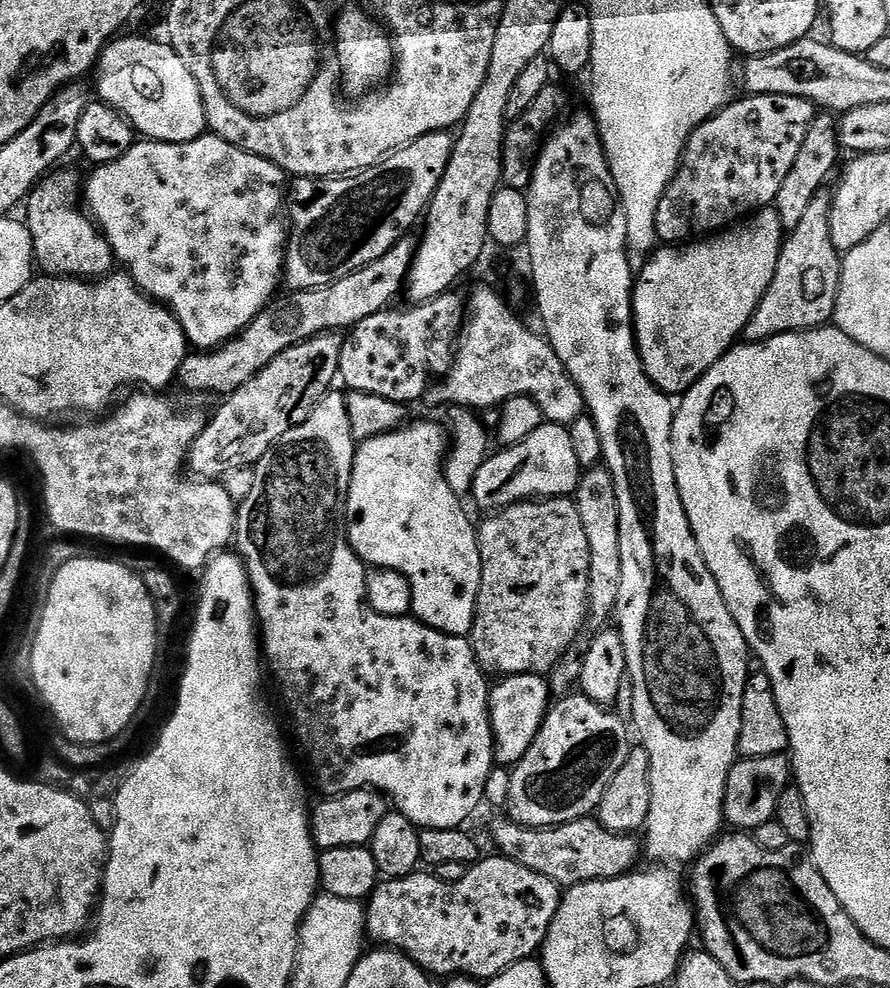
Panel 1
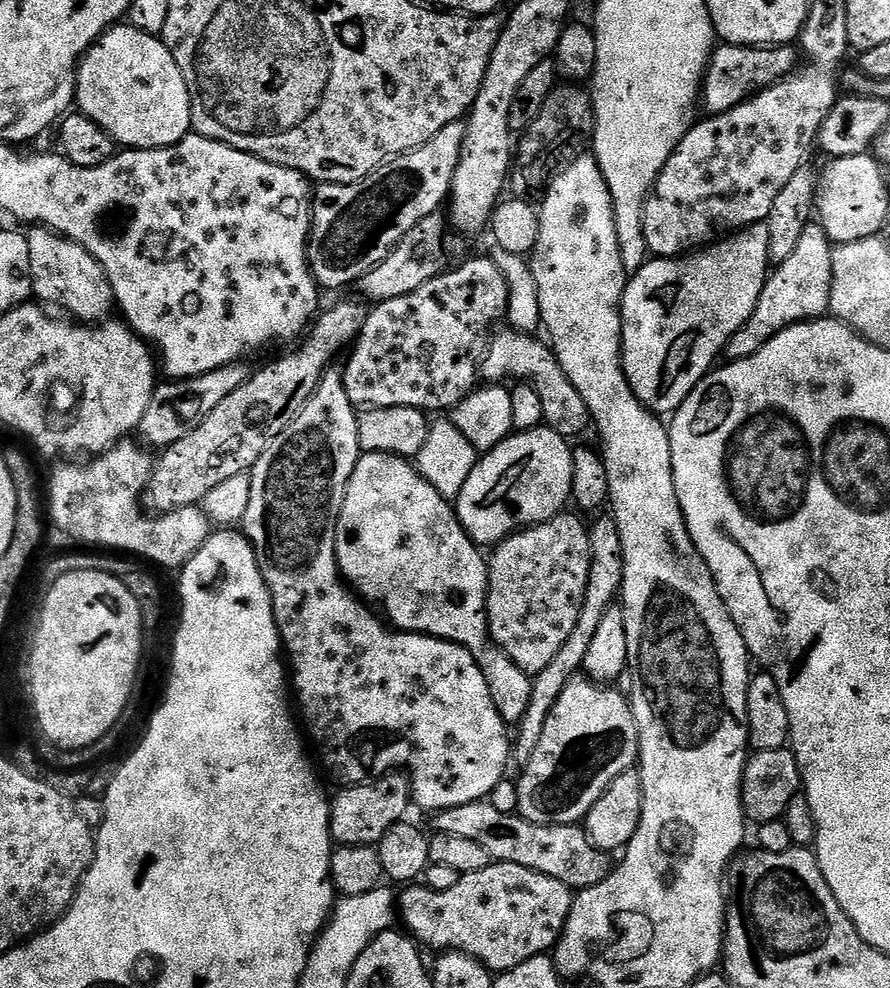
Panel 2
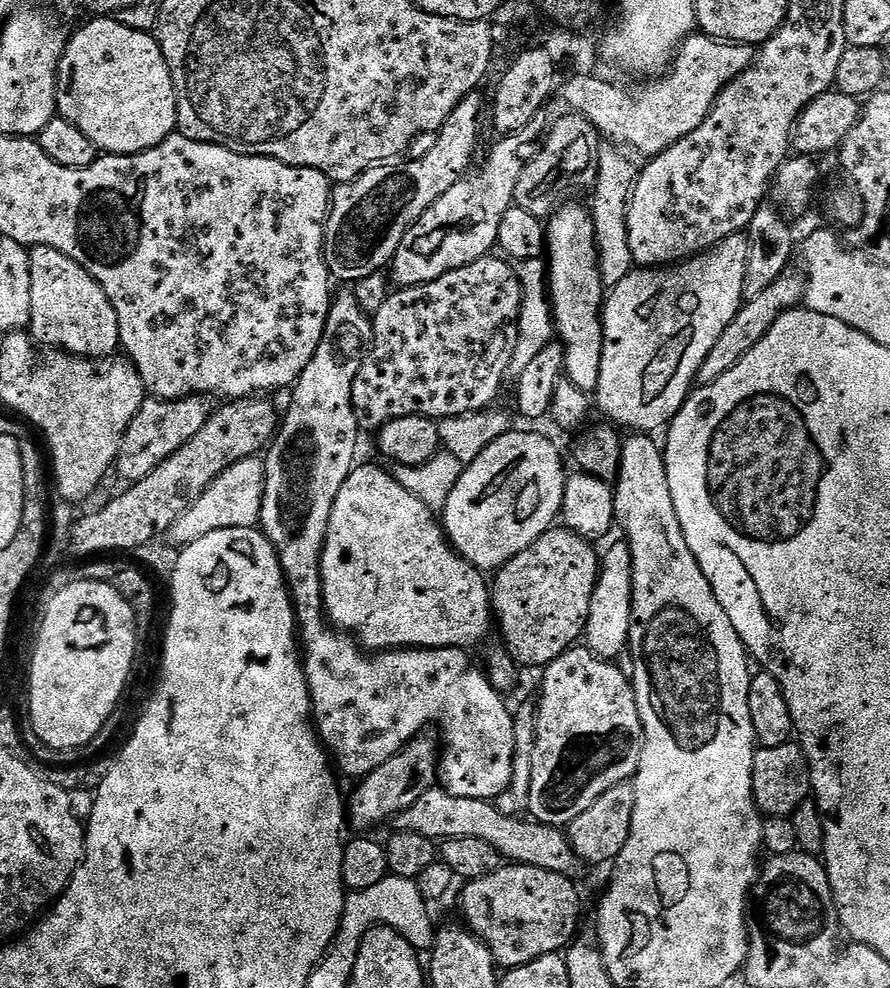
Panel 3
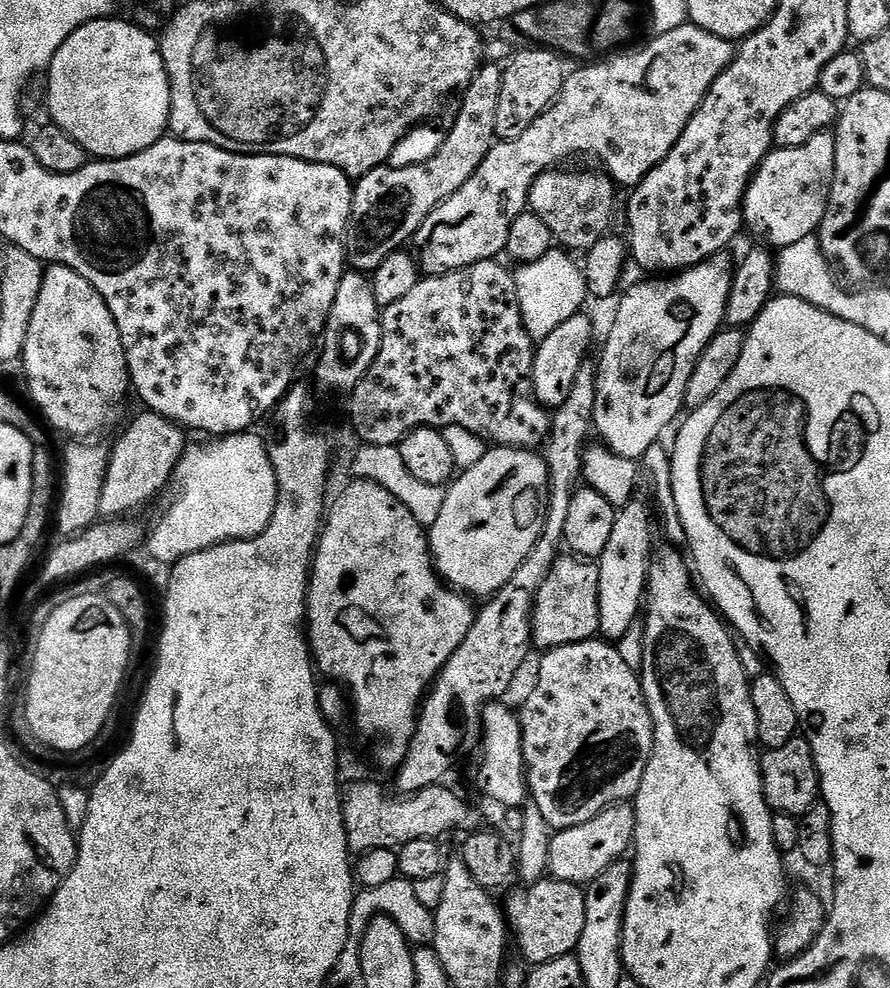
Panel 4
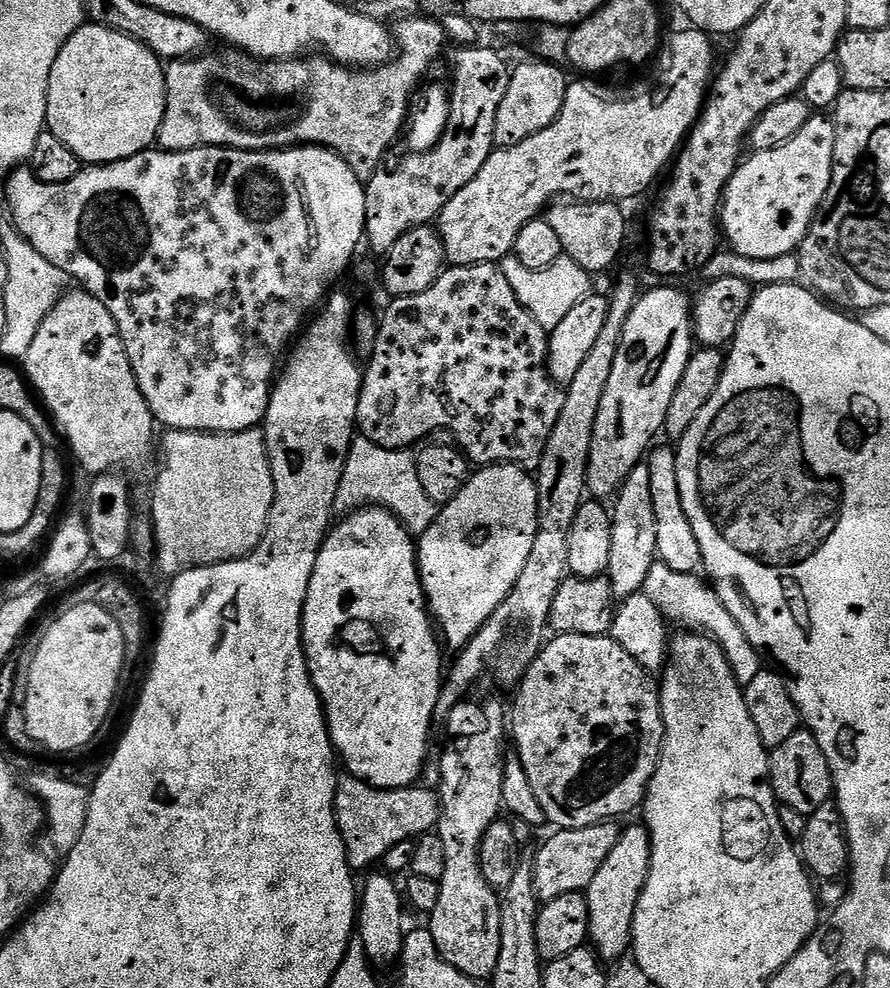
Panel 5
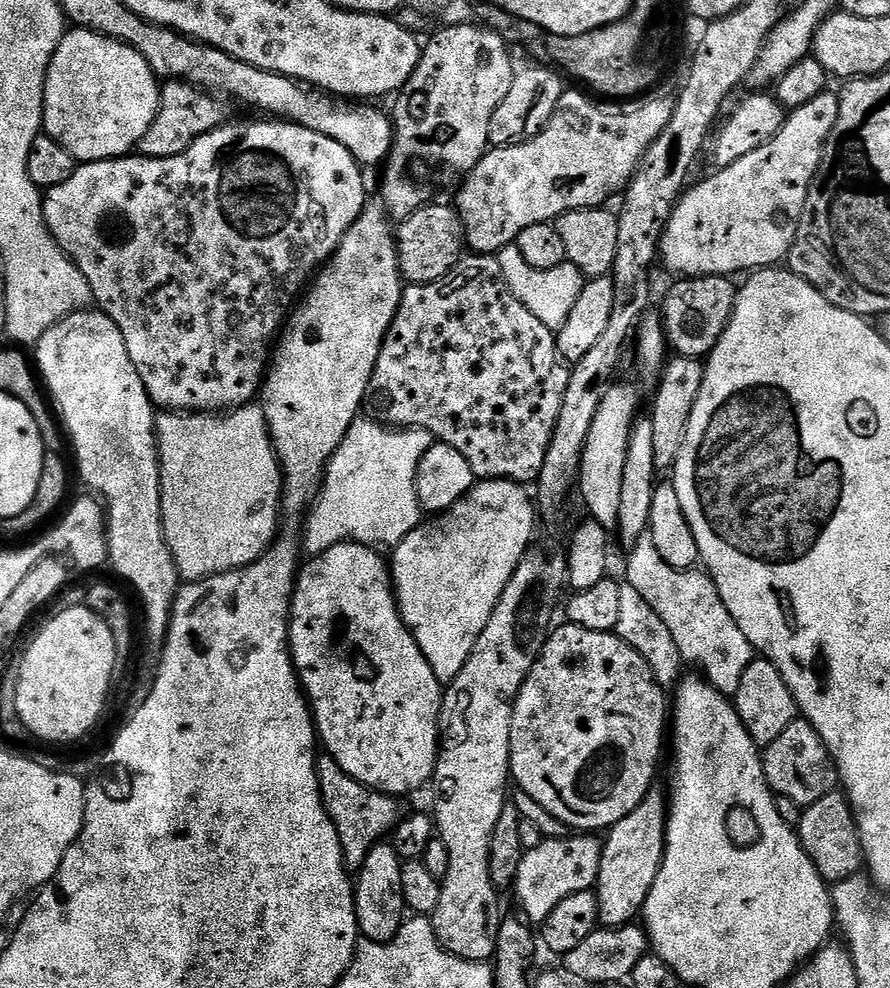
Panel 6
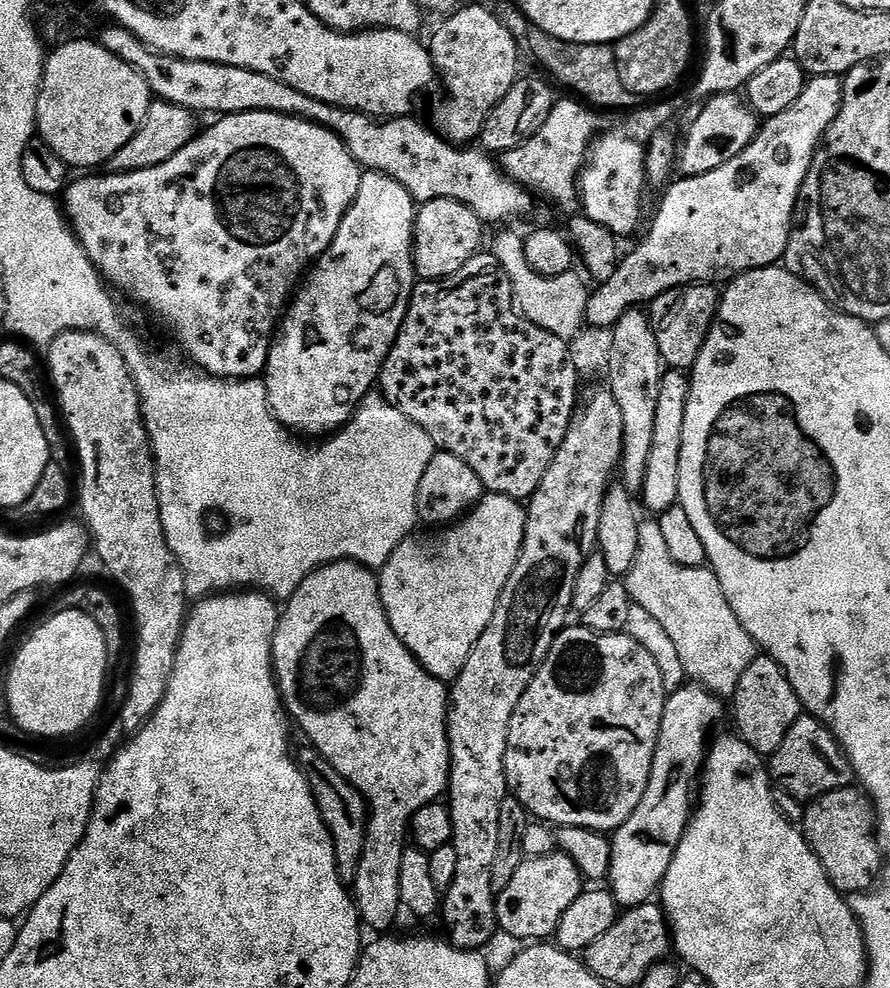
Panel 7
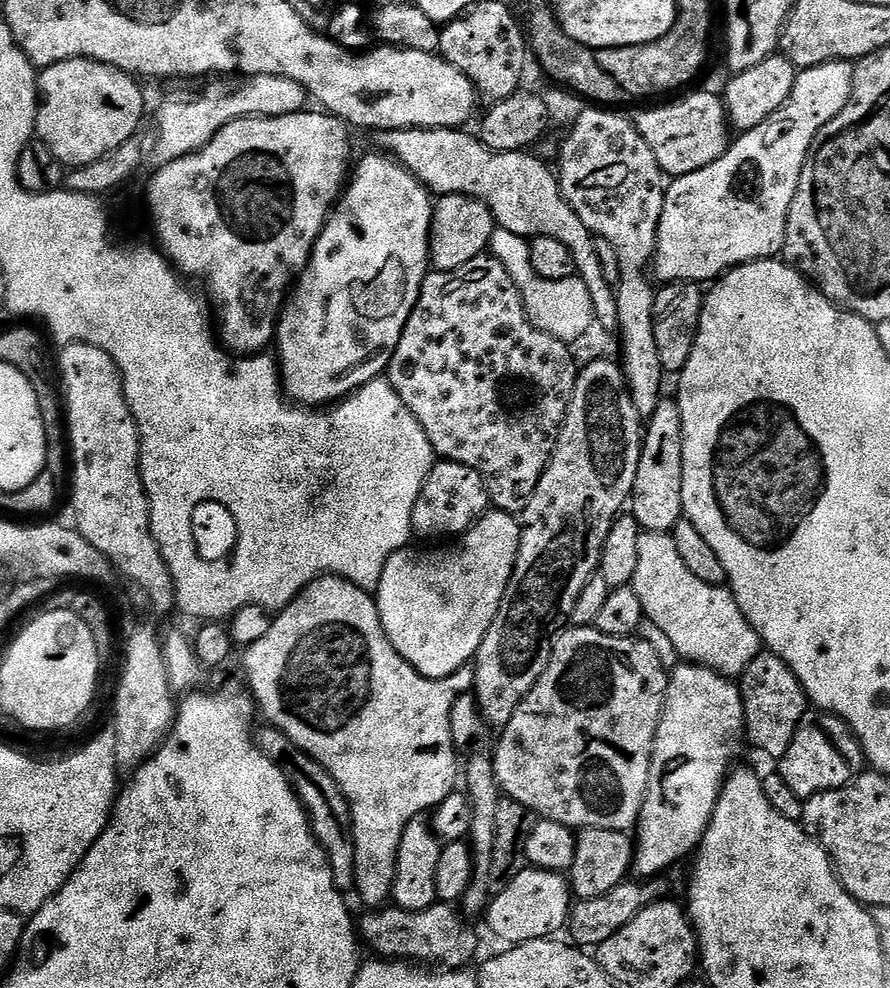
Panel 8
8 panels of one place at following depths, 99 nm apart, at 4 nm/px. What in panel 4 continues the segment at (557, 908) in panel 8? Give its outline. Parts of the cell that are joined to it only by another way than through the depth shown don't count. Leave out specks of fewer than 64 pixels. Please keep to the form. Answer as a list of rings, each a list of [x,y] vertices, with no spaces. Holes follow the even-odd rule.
[[[621,802],[604,808],[590,822],[561,828],[555,833],[548,851],[547,875],[553,880],[586,886],[606,866],[629,855],[636,838],[636,810],[631,803]]]

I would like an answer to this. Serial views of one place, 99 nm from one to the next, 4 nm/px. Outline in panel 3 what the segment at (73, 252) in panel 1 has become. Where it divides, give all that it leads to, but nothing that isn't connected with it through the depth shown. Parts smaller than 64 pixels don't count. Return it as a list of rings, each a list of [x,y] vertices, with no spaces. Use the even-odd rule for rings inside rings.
[[[38,246],[28,253],[30,258],[30,335],[37,345],[69,352],[97,362],[117,355],[120,348],[118,314],[106,298],[106,290],[74,258],[66,258],[62,250]]]

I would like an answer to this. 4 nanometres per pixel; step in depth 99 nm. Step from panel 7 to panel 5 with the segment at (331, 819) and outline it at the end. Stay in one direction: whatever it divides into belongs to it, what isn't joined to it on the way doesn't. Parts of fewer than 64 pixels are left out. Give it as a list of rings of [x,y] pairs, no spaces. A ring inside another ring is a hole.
[[[341,775],[336,782],[336,825],[342,834],[342,842],[346,846],[348,865],[354,870],[368,868],[372,863],[383,861],[386,850],[390,846],[398,846],[398,842],[415,841],[416,837],[433,831],[440,823],[440,797],[428,788],[413,786],[410,788],[375,788],[362,782],[357,776]]]

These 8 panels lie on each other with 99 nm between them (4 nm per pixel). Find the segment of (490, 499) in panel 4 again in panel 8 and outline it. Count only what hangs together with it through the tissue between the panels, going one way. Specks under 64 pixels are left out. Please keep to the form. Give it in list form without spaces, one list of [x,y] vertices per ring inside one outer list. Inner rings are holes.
[[[489,510],[464,533],[459,541],[460,548],[409,546],[390,554],[380,584],[374,589],[374,599],[386,638],[390,638],[394,650],[398,650],[398,654],[402,654],[420,676],[428,680],[447,680],[455,677],[463,664],[473,663],[486,638],[486,630],[490,630],[498,614],[498,606],[502,606],[506,586],[510,586],[520,549],[521,527],[521,521],[513,513]]]

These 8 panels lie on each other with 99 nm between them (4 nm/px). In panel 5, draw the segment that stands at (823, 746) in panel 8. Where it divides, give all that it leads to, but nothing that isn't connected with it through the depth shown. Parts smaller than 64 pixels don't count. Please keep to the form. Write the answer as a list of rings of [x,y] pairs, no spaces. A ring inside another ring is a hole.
[[[801,730],[790,734],[782,746],[771,749],[768,758],[768,778],[772,781],[772,790],[780,804],[791,806],[798,814],[808,817],[818,810],[818,806],[829,803],[833,799],[832,775],[826,762],[826,754],[822,754],[822,746],[818,746],[813,732]]]

